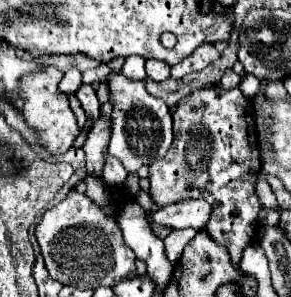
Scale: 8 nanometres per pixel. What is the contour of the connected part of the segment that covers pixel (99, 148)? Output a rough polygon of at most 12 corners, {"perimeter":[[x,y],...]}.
{"perimeter":[[112,102],[84,142],[88,176],[102,178],[112,132]]}

